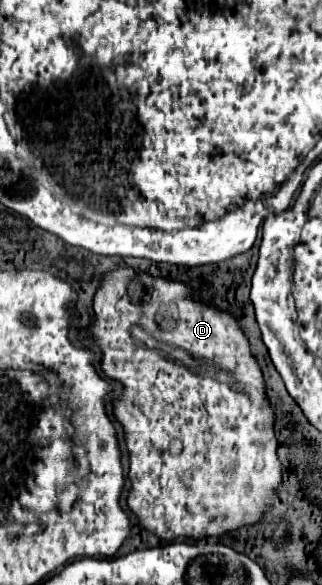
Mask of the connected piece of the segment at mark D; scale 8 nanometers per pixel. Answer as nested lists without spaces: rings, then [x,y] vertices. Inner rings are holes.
[[[120,268],[120,270],[112,272],[112,276],[108,276],[108,280],[104,280],[104,284],[100,284],[100,292],[96,292],[96,296],[94,296],[96,322],[92,326],[92,334],[96,336],[98,344],[102,346],[102,354],[104,354],[102,370],[106,372],[106,376],[110,380],[116,380],[124,386],[122,398],[114,402],[114,414],[124,426],[126,446],[130,452],[128,478],[132,482],[132,494],[128,496],[128,506],[138,516],[140,524],[146,530],[160,536],[162,540],[172,540],[178,536],[200,540],[206,536],[220,536],[220,534],[224,534],[228,530],[236,530],[244,524],[254,524],[260,520],[264,508],[274,502],[274,490],[282,480],[282,468],[280,468],[280,460],[276,456],[276,438],[274,438],[274,430],[272,430],[274,416],[272,416],[272,408],[268,406],[268,400],[264,396],[262,372],[260,372],[258,362],[250,354],[248,338],[244,336],[238,322],[230,314],[218,312],[210,306],[202,306],[202,304],[194,302],[190,298],[190,294],[192,294],[192,290],[184,288],[184,284],[168,282],[162,278],[152,278],[152,276],[148,276],[144,272],[136,272],[132,268]],[[172,440],[182,442],[182,450],[178,454],[170,452]]]

